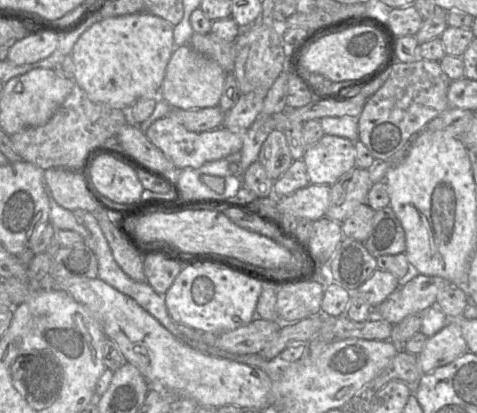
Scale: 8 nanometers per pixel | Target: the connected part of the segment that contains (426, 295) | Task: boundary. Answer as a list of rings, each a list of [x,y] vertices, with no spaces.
[[[417,275],[404,286],[399,286],[382,304],[373,308],[375,315],[392,325],[412,314],[422,314],[436,306],[436,298],[445,287],[454,284],[439,276]]]

